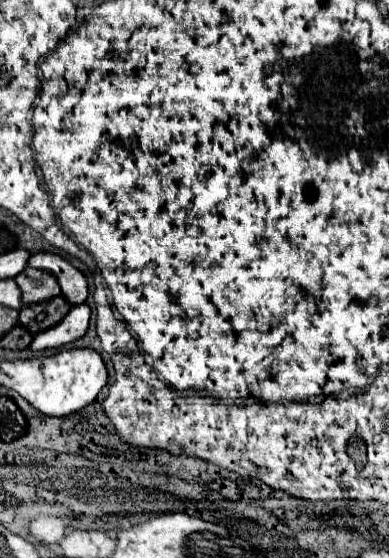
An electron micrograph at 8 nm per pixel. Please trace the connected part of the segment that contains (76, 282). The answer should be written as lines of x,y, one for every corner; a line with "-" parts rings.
38,252
38,254
30,256
28,266
52,272
58,278
62,294
64,294
64,298
70,304
82,304
82,302
86,302
88,280
66,258
62,258
58,254
50,254
50,252

